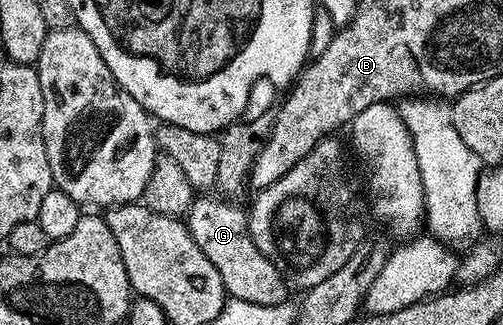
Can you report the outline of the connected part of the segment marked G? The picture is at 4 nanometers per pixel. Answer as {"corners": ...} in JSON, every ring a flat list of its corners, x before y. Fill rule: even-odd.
{"corners":[[220,196,198,197,187,215,187,225,191,236,195,240,195,244,199,244,199,252,203,252,203,256,207,256,207,260,211,260,211,264,215,264,215,272,219,272,225,285,225,293,230,299,238,298,244,302,264,306,280,306,286,301,287,283,275,268,275,264,271,260,267,260,267,256,263,256,263,252,259,252,259,248,255,248,255,240,251,240,249,231,248,213,237,206,240,205]]}

